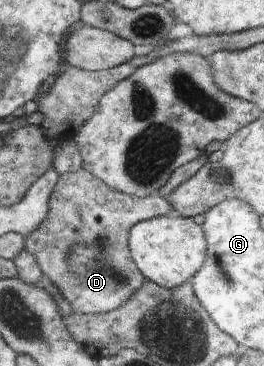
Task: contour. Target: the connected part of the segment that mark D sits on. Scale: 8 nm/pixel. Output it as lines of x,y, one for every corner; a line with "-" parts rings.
81,167
75,173
60,174
48,202
48,213
44,221
31,235
25,237
25,246
38,262
42,274
59,287
57,294
63,293
75,313
81,315
108,313
124,304
137,294
143,286
143,272
136,265
128,247
131,230
141,221
152,217
174,215
173,206
159,194
135,198
113,189
96,175

